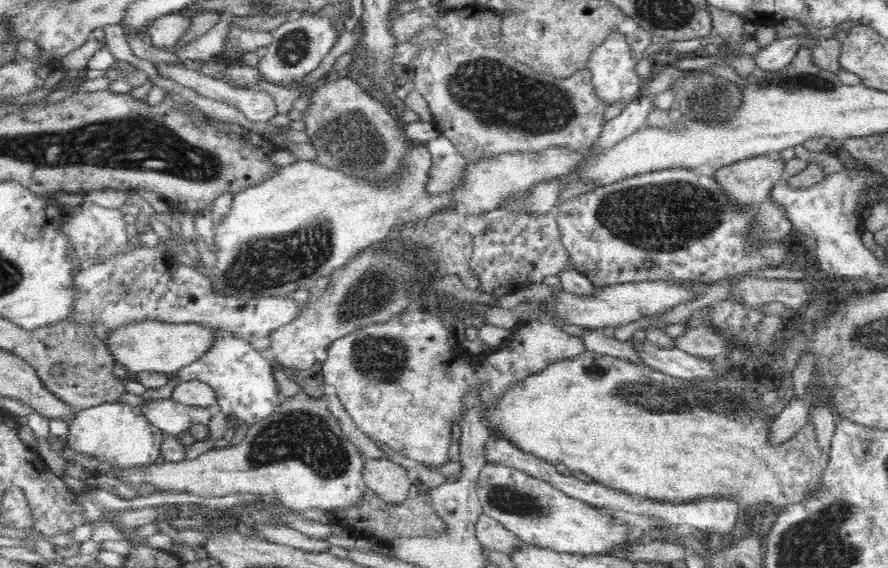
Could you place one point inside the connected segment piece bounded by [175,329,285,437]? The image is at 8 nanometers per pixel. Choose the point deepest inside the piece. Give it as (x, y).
(246, 391)

